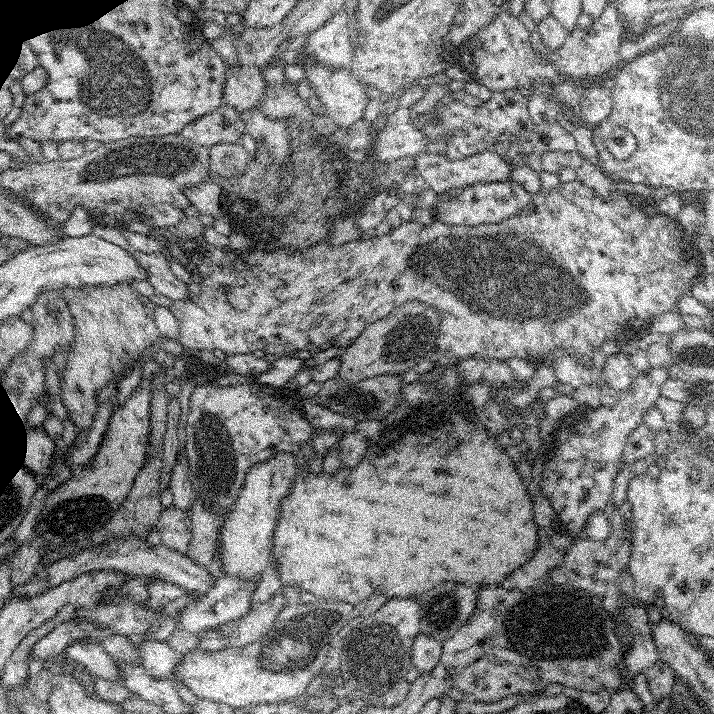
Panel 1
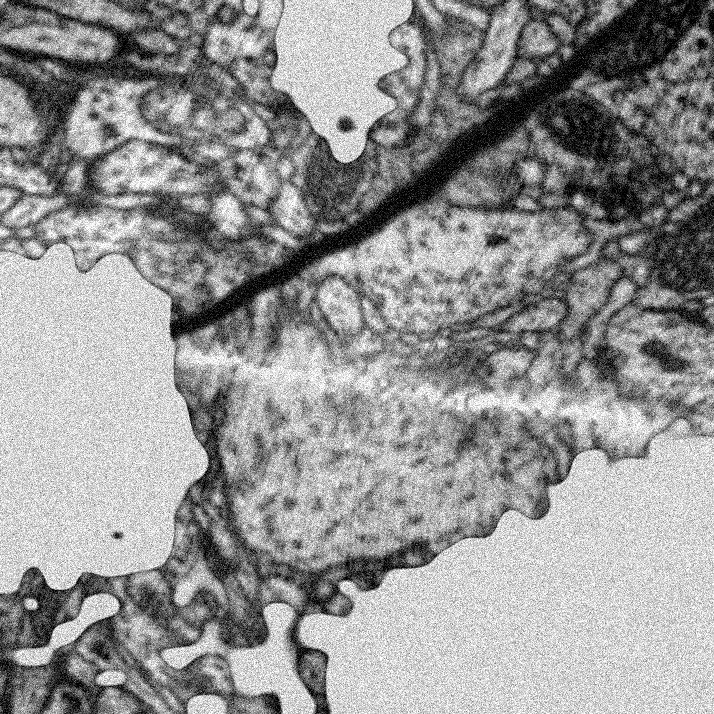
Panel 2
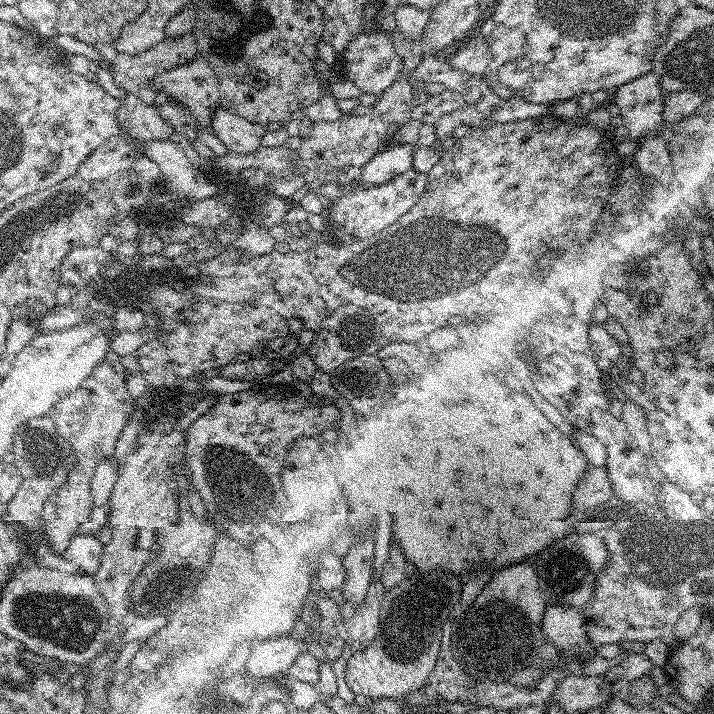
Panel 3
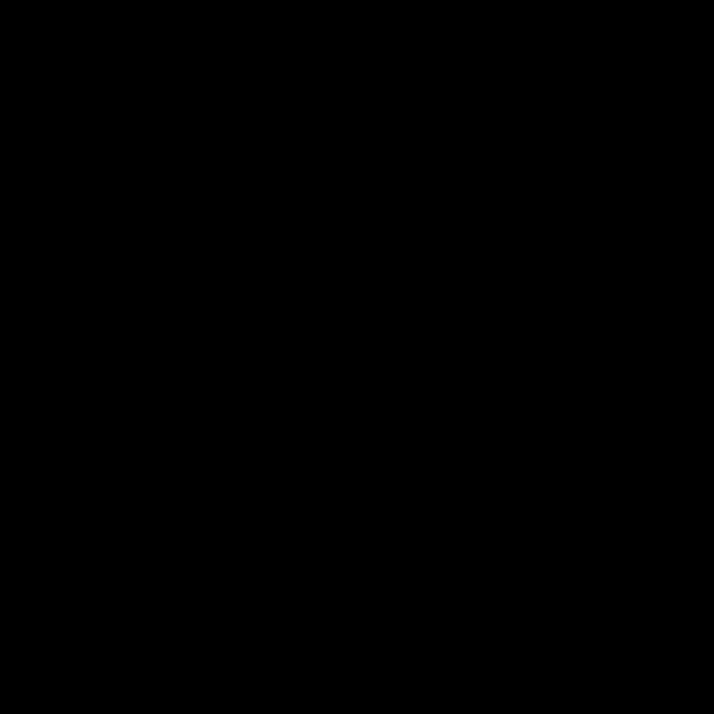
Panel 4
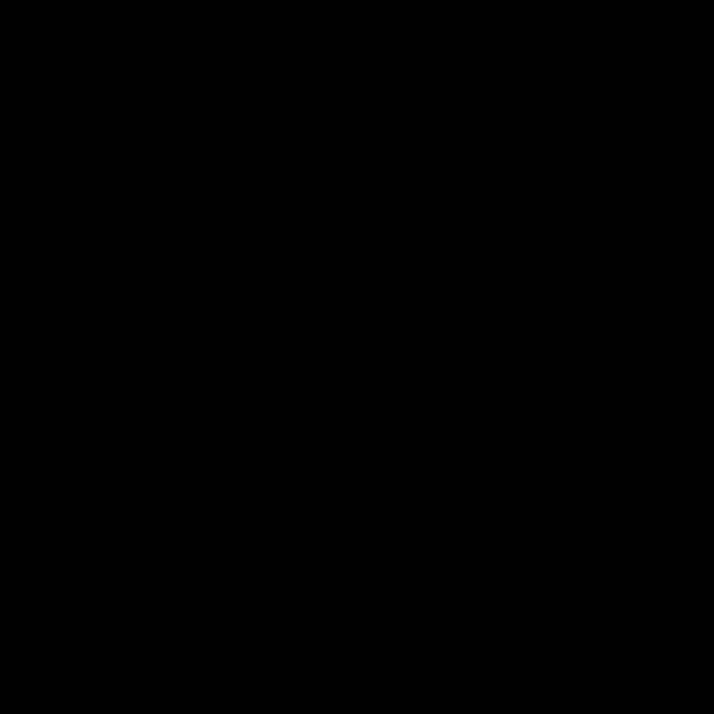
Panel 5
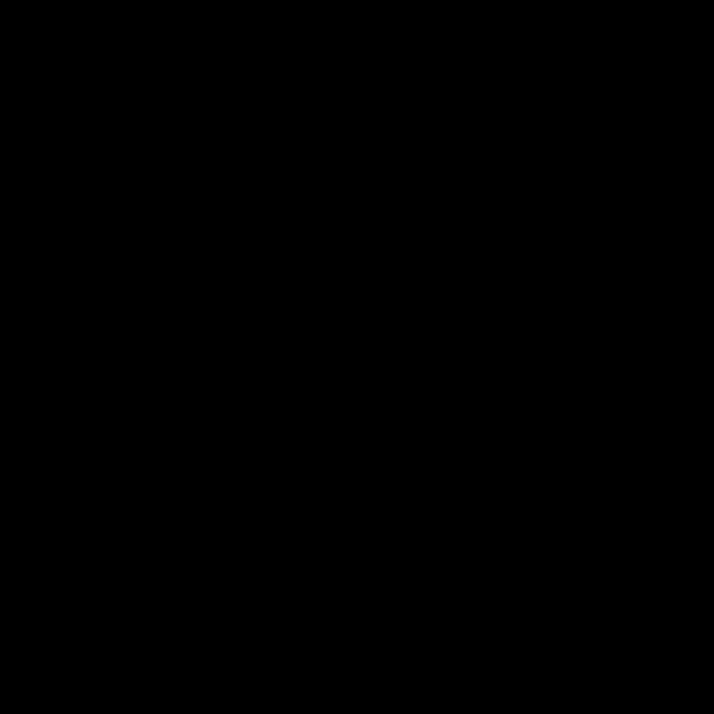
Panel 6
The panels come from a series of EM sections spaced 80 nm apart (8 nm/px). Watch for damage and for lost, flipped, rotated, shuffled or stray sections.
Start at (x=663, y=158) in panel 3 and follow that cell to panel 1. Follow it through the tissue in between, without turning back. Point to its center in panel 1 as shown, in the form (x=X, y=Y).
(x=709, y=290)

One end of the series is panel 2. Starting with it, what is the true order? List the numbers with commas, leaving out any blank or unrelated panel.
2, 1, 3

